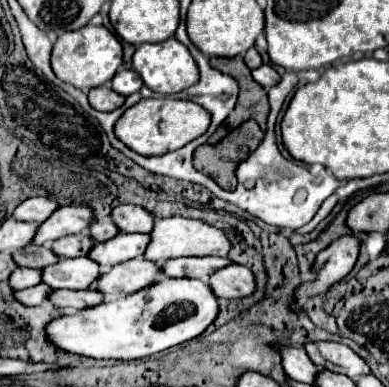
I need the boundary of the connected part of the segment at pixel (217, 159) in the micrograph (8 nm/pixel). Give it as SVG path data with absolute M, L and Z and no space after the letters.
M247 121L241 127L233 129L221 143L217 145L201 145L195 151L195 167L215 179L223 189L237 187L237 163L247 159L253 149L263 141L263 131L255 121Z

